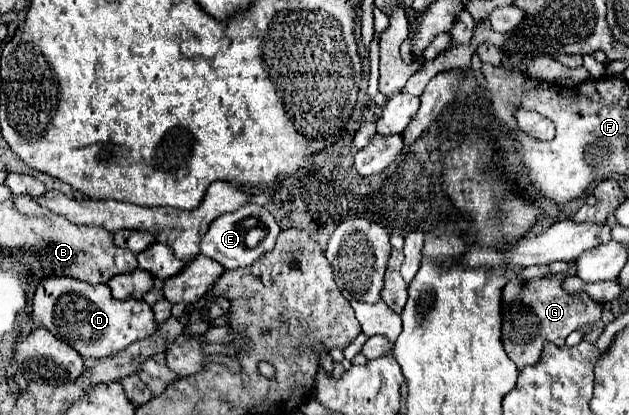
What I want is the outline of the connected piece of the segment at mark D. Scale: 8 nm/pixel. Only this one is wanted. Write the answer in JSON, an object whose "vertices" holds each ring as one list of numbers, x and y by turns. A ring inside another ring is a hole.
{"vertices":[[70,276,44,278,32,298,32,320,48,328,84,360,112,356,132,342,146,338,156,328,154,312,144,300,116,300,106,284,88,284]]}

